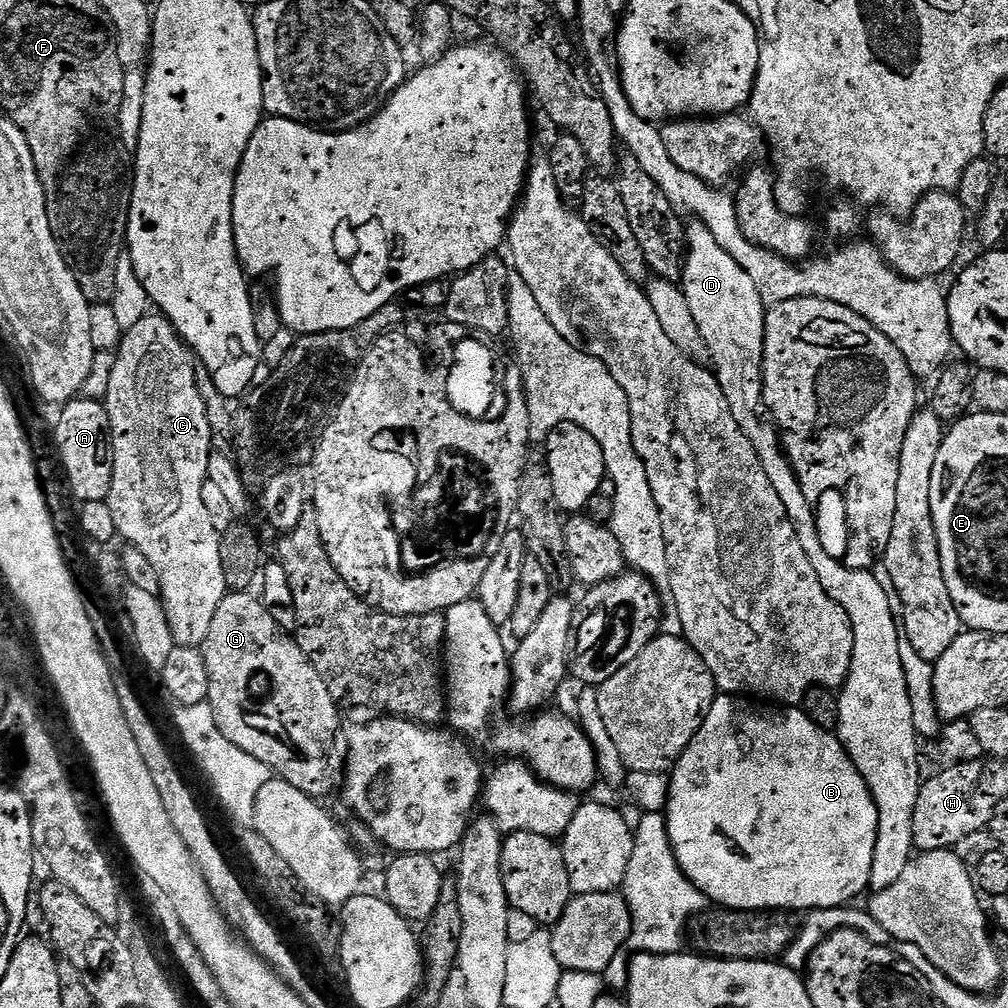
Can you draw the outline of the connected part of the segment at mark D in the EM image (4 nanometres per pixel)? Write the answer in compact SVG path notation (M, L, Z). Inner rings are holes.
M692 222L686 228L686 255L684 258L684 275L682 287L686 294L686 302L690 302L690 310L694 313L694 322L698 322L698 330L702 330L702 338L706 338L708 358L711 371L722 386L722 394L726 394L726 402L730 402L730 410L734 414L734 422L742 426L742 434L750 438L754 450L758 454L758 462L762 462L762 470L766 470L766 478L778 490L778 498L786 506L786 514L790 514L790 522L794 522L794 530L798 534L798 542L802 542L802 550L810 558L814 571L818 574L818 582L822 582L822 590L830 594L838 606L846 610L852 623L854 634L854 654L850 662L850 674L844 687L839 689L840 709L835 731L838 733L846 754L854 762L858 774L866 782L874 802L878 806L878 842L874 846L874 866L870 866L870 888L873 893L894 886L894 882L906 870L908 861L914 855L914 806L918 806L918 794L922 783L920 776L920 752L916 749L918 737L914 730L914 722L910 714L910 694L906 690L906 674L902 674L902 654L898 650L898 642L902 638L898 627L898 616L892 613L894 600L889 589L875 575L875 571L854 570L844 565L843 559L831 556L824 549L824 540L820 537L820 528L816 525L816 516L812 513L813 501L806 498L802 486L796 477L788 456L784 453L781 433L768 417L768 408L764 404L764 379L762 378L762 362L764 361L764 313L766 305L758 294L758 286L718 246L714 234L705 224Z

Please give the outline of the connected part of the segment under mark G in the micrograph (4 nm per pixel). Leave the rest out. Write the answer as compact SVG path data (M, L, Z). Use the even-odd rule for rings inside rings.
M229 591L214 614L214 622L210 622L202 651L206 658L206 674L210 674L206 703L214 710L218 730L222 730L238 750L246 750L250 758L258 758L258 762L266 765L279 779L302 790L302 794L321 798L335 784L337 787L337 777L335 780L328 776L328 755L340 728L340 712L336 709L339 708L338 702L330 694L318 670L314 670L306 654L302 654L295 639L280 628L274 618L270 618L270 610L266 610L259 595L251 591Z

